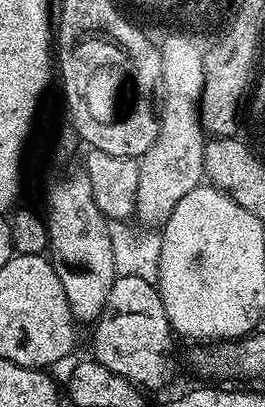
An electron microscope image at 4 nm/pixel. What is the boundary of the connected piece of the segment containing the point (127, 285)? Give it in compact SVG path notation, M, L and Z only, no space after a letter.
M129 275L116 276L111 284L109 295L105 299L105 307L101 315L93 323L95 329L91 333L91 349L94 360L99 361L106 369L129 379L144 391L150 389L163 389L171 381L171 359L169 349L173 330L169 319L165 315L165 307L159 298L158 288L145 279Z

